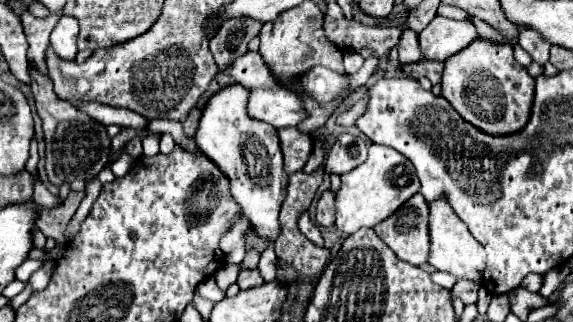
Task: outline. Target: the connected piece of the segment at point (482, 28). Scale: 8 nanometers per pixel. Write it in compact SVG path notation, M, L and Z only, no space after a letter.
M470 18L470 20L472 20L472 24L476 26L476 30L478 30L478 34L480 34L482 38L488 38L488 40L494 40L494 42L502 42L500 34L498 34L494 28L490 28L488 24L484 24L482 20L476 20L476 18Z

